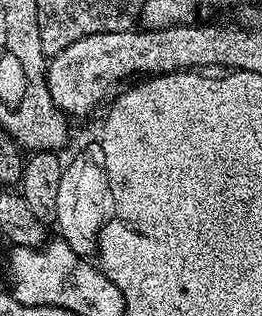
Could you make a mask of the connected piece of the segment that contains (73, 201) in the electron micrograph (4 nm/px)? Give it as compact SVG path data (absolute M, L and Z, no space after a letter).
M93 140L90 146L85 146L70 162L64 163L59 180L59 200L57 201L57 217L55 227L59 233L60 241L66 242L80 258L92 259L98 253L101 240L101 229L109 221L109 216L113 212L113 193L109 187L109 177L107 168L103 160L103 148L100 141Z

